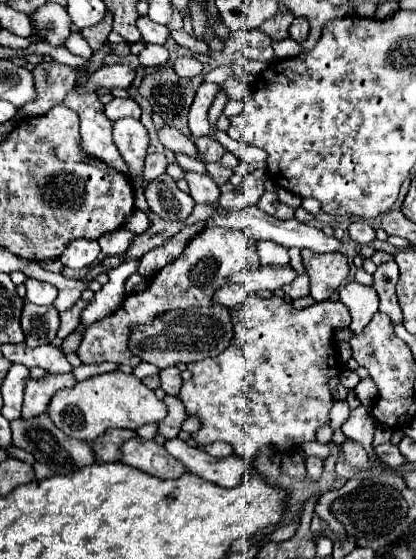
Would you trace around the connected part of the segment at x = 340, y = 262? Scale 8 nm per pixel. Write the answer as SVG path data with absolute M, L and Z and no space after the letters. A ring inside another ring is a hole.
M302 250L304 268L310 278L310 294L316 302L328 300L336 288L348 276L348 260L340 252L316 254L312 250Z

